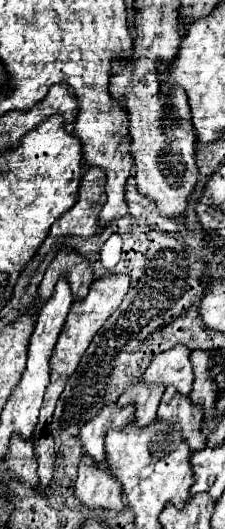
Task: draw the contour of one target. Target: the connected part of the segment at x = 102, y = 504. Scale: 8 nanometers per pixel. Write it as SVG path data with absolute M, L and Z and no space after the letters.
M84 454L78 466L78 480L76 480L76 496L78 500L90 510L108 510L108 512L122 512L122 484L106 472L106 462L94 468L94 462L88 460Z

